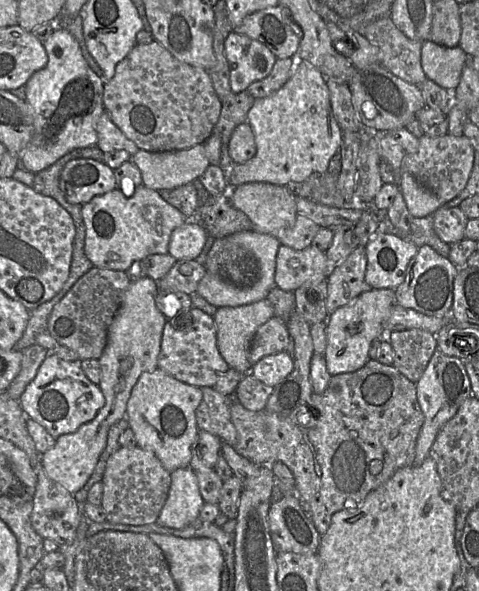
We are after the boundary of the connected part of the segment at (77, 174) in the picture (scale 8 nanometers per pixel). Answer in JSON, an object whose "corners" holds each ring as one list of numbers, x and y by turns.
{"corners":[[75,159,65,165,60,176,60,187,69,203,84,205,94,197,116,189,116,177,114,170,104,162]]}

